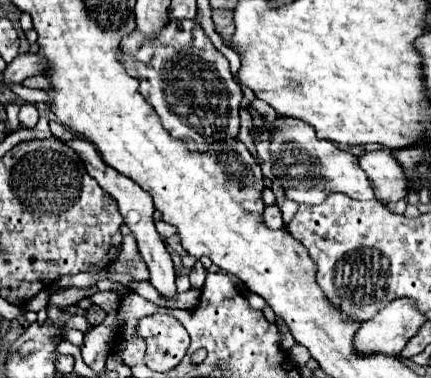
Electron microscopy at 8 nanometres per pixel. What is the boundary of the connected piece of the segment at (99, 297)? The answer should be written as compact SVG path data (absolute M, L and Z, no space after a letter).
M111 291L97 292L94 295L92 295L90 299L93 302L93 304L100 306L106 312L107 315L108 313L116 313L116 321L118 321L117 312L118 312L119 305L117 309L114 310L114 304L113 301L111 300L121 300L122 298L120 298L114 292L111 293L110 292Z

